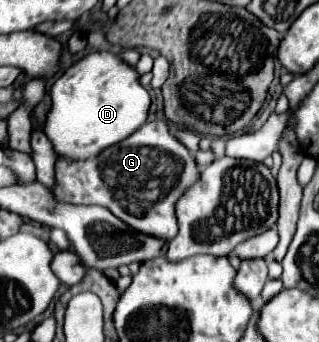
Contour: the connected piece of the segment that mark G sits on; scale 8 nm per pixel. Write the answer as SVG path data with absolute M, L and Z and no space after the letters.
M153 120L153 122L145 122L127 140L121 140L119 144L105 148L99 156L87 160L71 160L59 156L55 162L55 186L51 186L49 190L53 192L55 200L63 204L105 206L111 214L115 214L119 220L123 220L137 232L169 242L177 234L175 202L197 178L199 178L199 168L195 158L189 154L189 150L183 144L179 144L179 140L167 130L167 124L163 120Z

